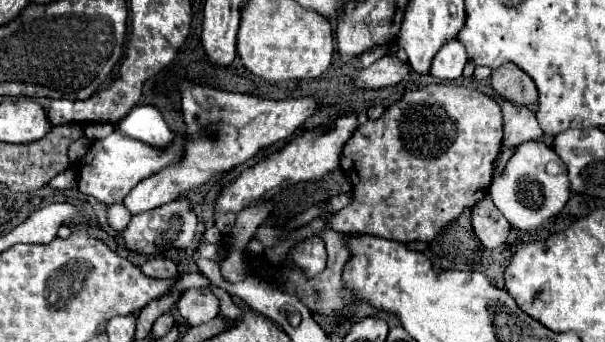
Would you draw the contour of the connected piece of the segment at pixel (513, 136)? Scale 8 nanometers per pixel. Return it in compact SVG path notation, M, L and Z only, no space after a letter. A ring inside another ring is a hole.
M494 96L504 116L504 146L518 146L528 140L540 140L544 130L540 128L536 116L526 106L514 106L502 96Z

